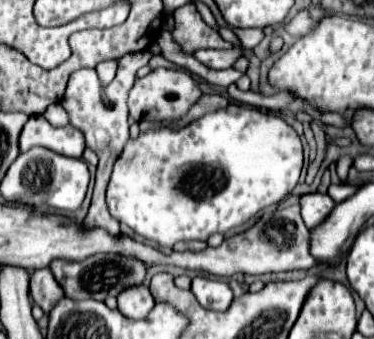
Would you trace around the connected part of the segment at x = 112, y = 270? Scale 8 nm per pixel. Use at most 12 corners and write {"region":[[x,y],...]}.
{"region":[[120,255],[52,261],[64,295],[104,301],[142,285],[146,265]]}

